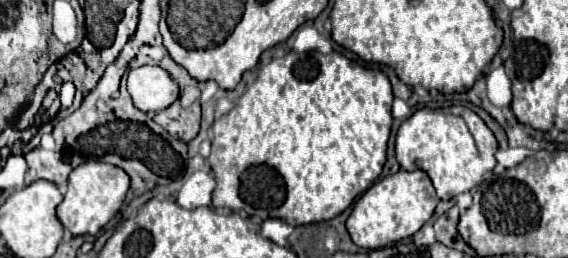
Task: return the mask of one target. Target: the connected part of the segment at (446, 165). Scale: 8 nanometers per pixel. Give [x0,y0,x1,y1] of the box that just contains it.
[395,107,495,201]

